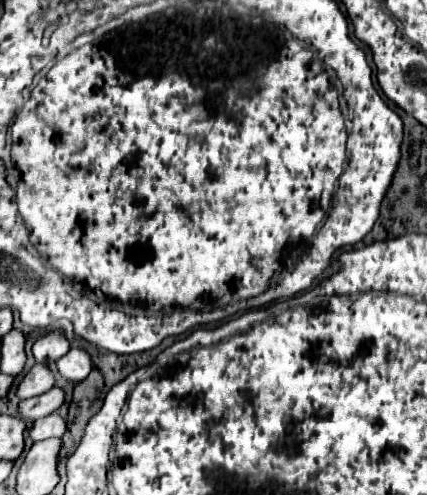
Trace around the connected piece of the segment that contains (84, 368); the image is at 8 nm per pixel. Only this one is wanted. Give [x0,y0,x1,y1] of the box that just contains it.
[56,348,92,382]

